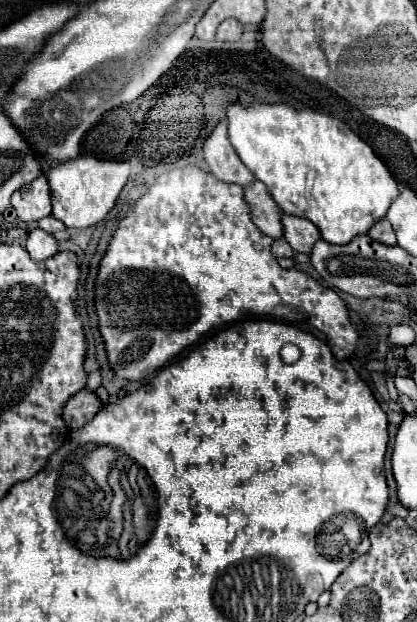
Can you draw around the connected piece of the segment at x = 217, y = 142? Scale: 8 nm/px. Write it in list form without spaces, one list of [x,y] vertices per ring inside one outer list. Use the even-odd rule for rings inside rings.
[[[220,122],[204,142],[204,160],[210,166],[210,172],[222,182],[234,182],[240,186],[254,182],[254,174],[238,162],[238,156],[226,138],[226,122]]]

